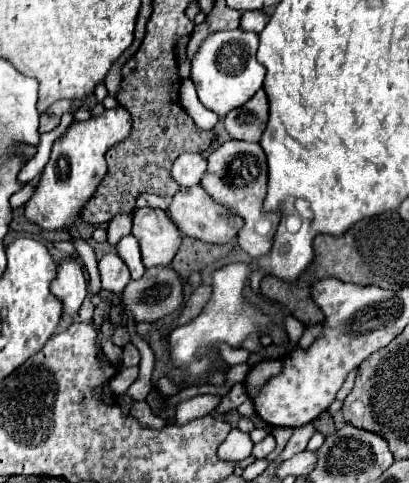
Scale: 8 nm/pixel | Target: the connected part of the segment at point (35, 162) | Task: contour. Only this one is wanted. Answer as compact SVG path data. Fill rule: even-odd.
M66 113L62 116L60 124L54 130L40 135L37 152L35 156L28 160L20 170L18 181L23 184L28 183L42 172L43 168L49 161L53 143L59 138L59 136L64 134L73 120L73 114Z

